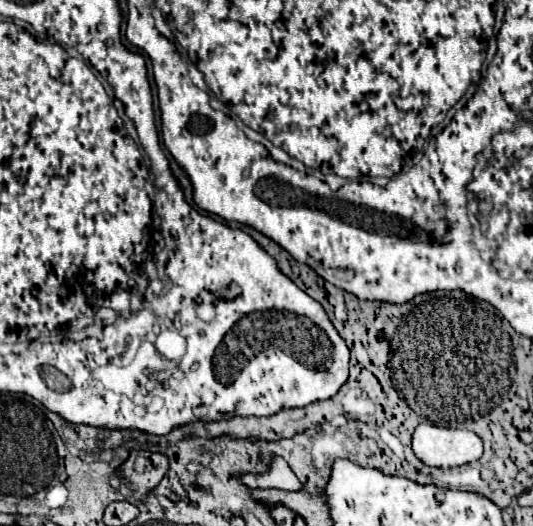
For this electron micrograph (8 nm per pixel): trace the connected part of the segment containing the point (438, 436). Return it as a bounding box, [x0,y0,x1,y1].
[413,425,483,469]

